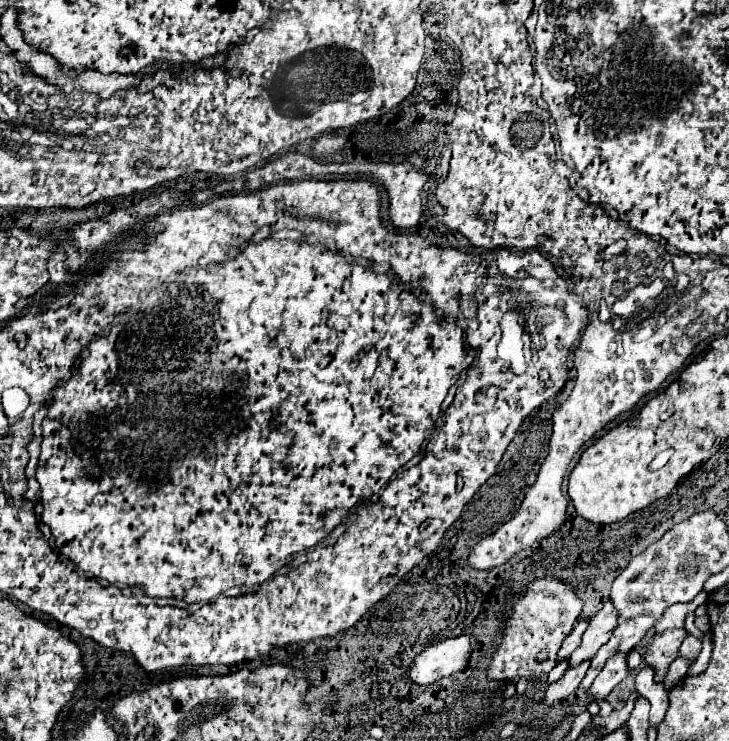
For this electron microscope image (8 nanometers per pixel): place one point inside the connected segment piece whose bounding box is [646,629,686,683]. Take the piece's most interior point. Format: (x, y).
(663, 648)

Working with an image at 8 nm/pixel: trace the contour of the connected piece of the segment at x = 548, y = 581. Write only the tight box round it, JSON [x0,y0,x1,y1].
[486,577,584,683]

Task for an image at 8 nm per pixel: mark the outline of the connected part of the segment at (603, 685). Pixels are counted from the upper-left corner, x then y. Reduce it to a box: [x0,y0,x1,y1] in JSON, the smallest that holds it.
[588,653,628,701]

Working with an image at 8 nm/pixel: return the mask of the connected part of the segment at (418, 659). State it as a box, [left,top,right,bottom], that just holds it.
[408,635,472,685]

